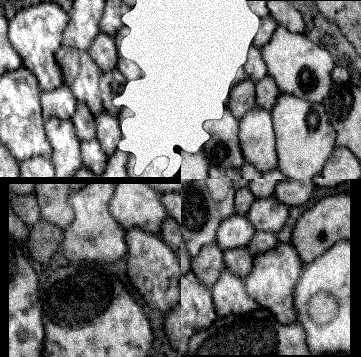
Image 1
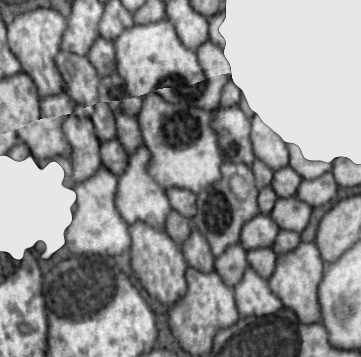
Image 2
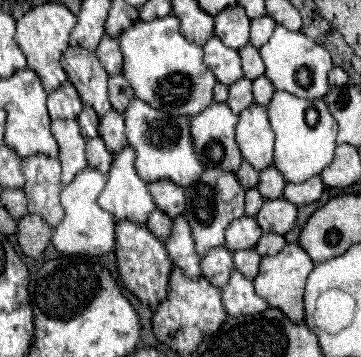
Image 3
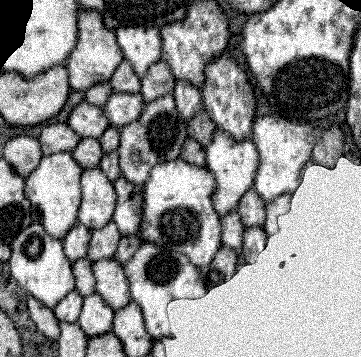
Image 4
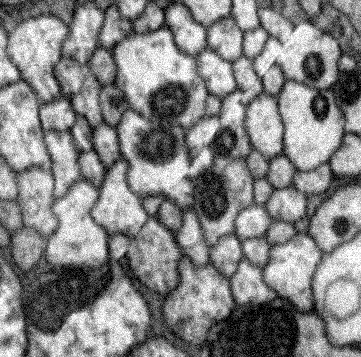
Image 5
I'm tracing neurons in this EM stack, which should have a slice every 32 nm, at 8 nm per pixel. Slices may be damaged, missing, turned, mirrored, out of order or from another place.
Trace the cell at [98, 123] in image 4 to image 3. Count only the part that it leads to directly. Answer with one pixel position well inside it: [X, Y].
[278, 217]

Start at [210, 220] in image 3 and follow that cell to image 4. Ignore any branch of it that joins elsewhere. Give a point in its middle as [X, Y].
[158, 134]

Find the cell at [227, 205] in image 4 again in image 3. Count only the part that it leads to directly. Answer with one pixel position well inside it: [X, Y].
[127, 196]

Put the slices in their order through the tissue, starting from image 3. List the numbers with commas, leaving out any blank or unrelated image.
3, 5, 1, 2, 4

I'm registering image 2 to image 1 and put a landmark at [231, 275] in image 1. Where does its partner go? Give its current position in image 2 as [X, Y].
[253, 274]

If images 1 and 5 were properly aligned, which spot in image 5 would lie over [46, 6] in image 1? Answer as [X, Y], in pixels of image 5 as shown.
[46, 20]

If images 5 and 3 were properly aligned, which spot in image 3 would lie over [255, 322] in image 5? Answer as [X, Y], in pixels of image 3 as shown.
[247, 334]

